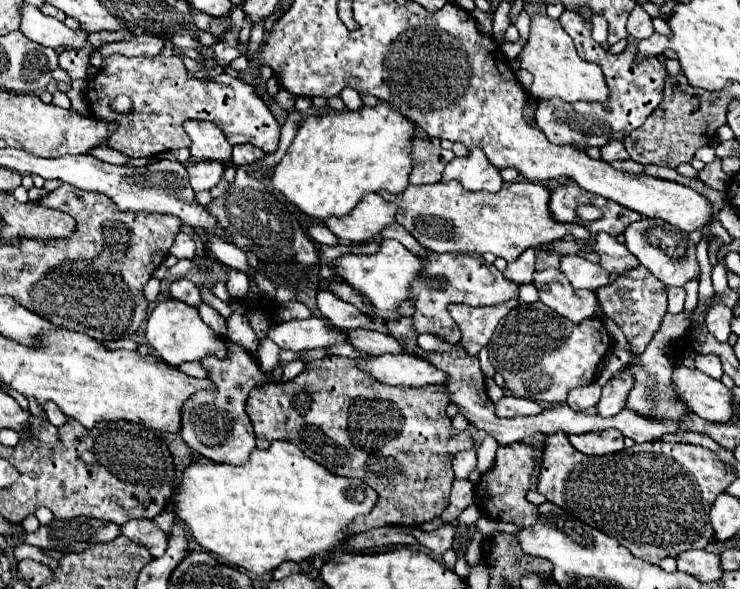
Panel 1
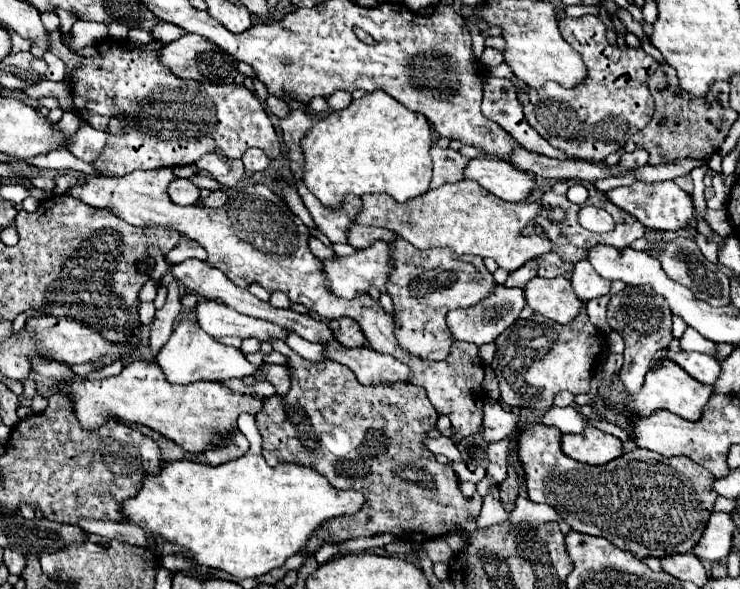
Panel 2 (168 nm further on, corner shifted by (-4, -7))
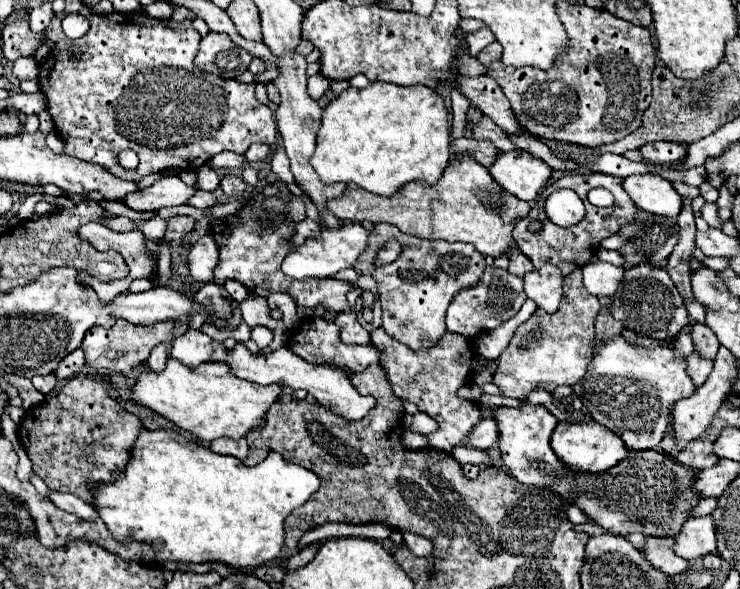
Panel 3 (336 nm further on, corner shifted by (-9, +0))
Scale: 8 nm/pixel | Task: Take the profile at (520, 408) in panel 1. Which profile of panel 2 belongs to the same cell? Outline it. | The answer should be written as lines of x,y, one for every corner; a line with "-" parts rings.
488,399
484,403
484,423
482,423
482,439
486,443
496,443
506,439
518,427
518,415
506,411
498,401

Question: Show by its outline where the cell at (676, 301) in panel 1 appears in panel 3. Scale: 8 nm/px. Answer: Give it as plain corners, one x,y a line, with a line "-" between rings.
685,326
685,330
681,330
681,332
677,334
677,344
673,346
673,350
675,350
675,352
679,352
683,358
687,358
687,356
689,356
689,352
691,352
691,348
693,348
691,328
689,328
689,326

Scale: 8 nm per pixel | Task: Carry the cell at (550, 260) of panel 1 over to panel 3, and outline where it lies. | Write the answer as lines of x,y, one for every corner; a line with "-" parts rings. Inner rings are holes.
579,172
579,174
565,174
563,178
559,178
559,180
553,182
551,186
547,186
547,188
539,194
539,198
537,198
537,202
533,204
529,216
525,216
523,220
519,220
519,222
515,224
513,236
515,236
515,240
517,240
519,250
521,250
525,256
529,256
529,260
533,262
535,268
543,268
545,264
555,264
555,266
563,272
563,276
569,276
575,268
585,266
585,264
593,258
593,254
597,252
597,246
599,246
605,238
609,238
609,236
613,236
615,232
619,232
619,228
631,224
631,220
635,218
637,206
635,206
635,202
629,198
629,194
623,190
621,182
623,182
623,180
617,178
617,176
595,174
595,172
593,172
593,174
581,174
581,172
-
559,188
571,188
571,190
575,190
575,192
581,196
583,204
585,204
585,210
587,210
587,212
585,212
585,218
583,218
577,226
561,228
561,226
555,226
555,224
545,216
545,210
543,210
545,200
547,200
547,196
549,196
553,190
559,190
-
591,188
605,188
605,190
609,190
609,192
615,196
613,206
609,206
609,208
597,208
597,206
593,206
593,204
587,200
587,192
589,192
-
531,222
541,222
543,228
541,228
539,232
529,232
529,224
531,224

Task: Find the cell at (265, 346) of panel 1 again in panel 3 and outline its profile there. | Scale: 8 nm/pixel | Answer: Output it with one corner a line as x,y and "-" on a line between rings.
143,430
139,434
135,446
133,446
133,458
127,464
125,478
117,480
115,484
99,486
99,490
95,492
95,504
93,506
97,508
101,520
107,524
107,528
111,530
111,534
117,540
133,538
133,540
141,540
141,542
151,544
155,554
157,554
157,562
165,562
165,560
173,560
173,562
175,560
179,560
179,562
223,562
223,564
231,564
233,568
257,568
257,566
263,566
263,564
277,560
281,556
281,550
285,546
285,520
287,520
287,516
295,508
303,506
311,498
311,494
315,494
319,490
319,486
321,486
321,480
319,480
319,476
315,476
315,472
309,472
303,466
297,466
297,464
283,460
283,456
279,456
279,452
271,452
263,462
249,468
241,460
235,460
235,456
215,454
215,452
199,446
193,440
185,440
183,436
179,436
173,430

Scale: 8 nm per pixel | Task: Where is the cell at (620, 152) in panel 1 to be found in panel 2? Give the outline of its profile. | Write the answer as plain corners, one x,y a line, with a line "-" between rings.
636,149
632,153
622,153
622,157
620,157
620,165
626,169
636,169
646,163
648,163
648,153
642,149

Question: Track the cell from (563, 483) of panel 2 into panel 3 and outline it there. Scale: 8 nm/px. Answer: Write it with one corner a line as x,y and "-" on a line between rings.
503,406
493,414
493,418
499,424
503,462
521,484
545,488
555,496
565,498
611,534
627,536
631,532
641,532
645,536
675,536
683,522
691,518
691,508
703,500
699,492
695,492
697,470
675,462
665,452
629,452
623,462
607,472
577,472
567,468
551,448
551,432
557,426
557,418
545,406

